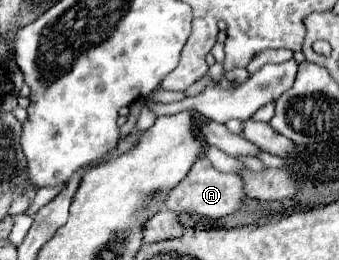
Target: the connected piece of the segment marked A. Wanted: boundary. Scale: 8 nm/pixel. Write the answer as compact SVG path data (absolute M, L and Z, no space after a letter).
M200 156L194 166L190 168L188 176L170 190L166 198L166 208L174 212L186 212L186 214L198 214L206 218L224 218L232 212L236 212L242 206L242 180L238 174L224 174L218 172L204 156Z

